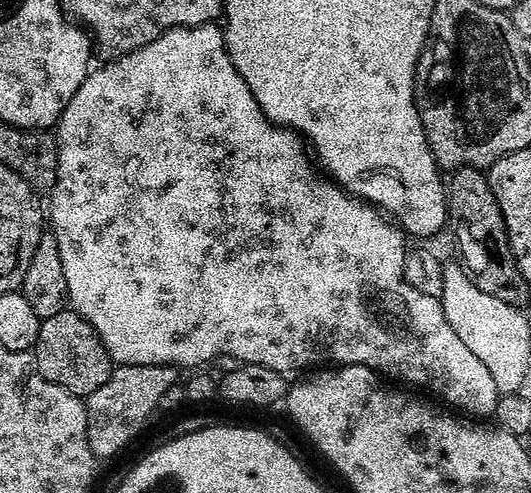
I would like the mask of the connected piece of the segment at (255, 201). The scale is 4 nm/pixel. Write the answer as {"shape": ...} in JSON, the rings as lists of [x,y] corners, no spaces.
{"shape":[[[210,22],[210,23],[207,23],[207,24],[196,24],[196,25],[194,25],[194,26],[193,26],[193,27],[180,27],[180,28],[168,28],[168,29],[167,29],[167,30],[166,30],[166,32],[164,32],[164,33],[163,33],[163,34],[162,34],[162,35],[161,35],[161,36],[160,36],[160,37],[159,37],[159,38],[155,38],[155,39],[154,39],[154,40],[151,40],[151,41],[148,41],[148,42],[147,42],[147,43],[146,43],[146,44],[144,44],[144,45],[143,45],[143,47],[142,47],[142,48],[136,48],[136,49],[135,49],[135,51],[134,51],[134,52],[127,52],[127,53],[124,53],[124,54],[121,54],[121,55],[118,55],[118,56],[117,56],[117,57],[116,57],[116,58],[113,58],[113,59],[110,59],[110,60],[113,60],[113,61],[111,61],[111,62],[110,62],[110,64],[105,64],[105,65],[103,65],[103,66],[102,66],[102,68],[101,68],[101,69],[99,69],[99,70],[98,70],[98,72],[97,72],[97,69],[96,69],[96,70],[93,70],[93,71],[90,71],[90,73],[89,73],[89,75],[88,75],[88,76],[86,76],[86,78],[85,78],[85,80],[84,80],[84,81],[83,81],[83,82],[82,82],[82,83],[81,83],[81,85],[80,85],[80,86],[79,86],[79,90],[75,90],[75,94],[74,94],[74,95],[73,95],[73,97],[72,97],[72,98],[71,98],[71,102],[67,102],[67,106],[66,106],[66,107],[65,107],[65,109],[64,109],[64,110],[63,110],[63,114],[62,114],[62,115],[61,115],[61,116],[60,116],[60,118],[59,118],[59,119],[58,119],[58,120],[57,120],[57,123],[56,123],[56,125],[55,125],[55,141],[56,141],[56,148],[57,148],[57,180],[56,180],[56,181],[55,181],[55,182],[54,182],[54,184],[53,184],[53,187],[52,187],[52,189],[51,189],[51,191],[50,191],[50,192],[49,192],[49,193],[48,193],[48,196],[47,196],[47,197],[49,197],[49,206],[48,206],[48,202],[47,202],[47,220],[48,220],[48,223],[49,223],[49,224],[50,224],[50,225],[51,225],[51,223],[53,223],[53,225],[51,225],[51,231],[52,231],[52,234],[53,234],[53,237],[54,237],[54,238],[55,238],[55,242],[56,242],[56,243],[57,243],[57,249],[58,249],[58,250],[59,250],[59,262],[63,262],[63,278],[67,278],[67,300],[68,300],[68,303],[69,303],[69,304],[70,304],[70,305],[71,305],[71,308],[72,308],[72,311],[75,311],[75,312],[77,312],[77,313],[79,313],[79,315],[80,315],[80,316],[81,316],[81,317],[82,317],[82,318],[83,318],[83,319],[85,319],[85,321],[87,321],[87,322],[88,322],[88,323],[89,323],[89,325],[91,325],[91,327],[92,327],[92,328],[93,328],[93,329],[94,329],[94,331],[96,331],[96,332],[97,332],[97,337],[98,337],[98,338],[100,338],[100,340],[101,340],[101,342],[102,342],[102,344],[103,344],[103,346],[104,346],[104,347],[105,347],[105,349],[106,349],[106,351],[108,351],[108,352],[109,352],[109,358],[110,358],[110,361],[113,361],[113,362],[116,362],[116,363],[117,363],[117,364],[118,364],[118,365],[123,365],[123,364],[163,364],[163,365],[166,365],[166,366],[182,366],[182,365],[181,365],[181,364],[205,364],[205,363],[207,363],[207,362],[208,362],[208,360],[209,360],[209,359],[211,359],[211,358],[212,358],[212,356],[230,356],[230,358],[231,358],[231,359],[233,359],[233,360],[237,360],[237,361],[233,361],[233,362],[240,362],[240,363],[241,363],[241,364],[242,364],[242,365],[246,365],[246,364],[258,364],[258,365],[259,365],[259,366],[263,366],[263,367],[264,367],[264,368],[270,368],[270,369],[271,369],[271,370],[275,370],[275,371],[276,371],[276,372],[280,372],[280,373],[282,373],[282,374],[290,374],[290,373],[289,373],[289,372],[293,372],[293,371],[295,371],[295,370],[296,370],[296,368],[305,368],[305,367],[307,367],[307,366],[308,366],[308,364],[321,364],[321,365],[317,365],[317,366],[325,366],[325,365],[328,365],[328,364],[325,364],[325,363],[327,363],[327,362],[328,362],[328,360],[334,360],[334,362],[335,362],[335,363],[334,363],[334,365],[337,365],[337,366],[344,366],[344,365],[346,365],[346,364],[358,364],[358,365],[359,365],[359,366],[363,366],[363,367],[364,367],[364,368],[368,368],[368,369],[369,369],[369,371],[370,371],[370,373],[373,373],[373,374],[377,374],[377,372],[382,372],[382,374],[383,374],[383,375],[385,375],[385,376],[390,376],[390,378],[391,378],[391,379],[393,379],[393,380],[402,380],[402,382],[403,382],[403,383],[405,383],[405,384],[414,384],[414,386],[415,386],[415,387],[417,387],[417,388],[426,388],[426,390],[427,390],[427,391],[429,391],[429,392],[434,392],[434,394],[435,394],[435,395],[437,395],[437,396],[438,396],[438,398],[439,398],[439,399],[441,399],[441,400],[446,400],[446,402],[447,402],[447,403],[449,403],[449,404],[450,404],[450,406],[451,406],[451,407],[453,407],[453,408],[462,408],[462,410],[463,410],[463,411],[465,411],[465,412],[470,412],[470,414],[471,414],[471,415],[473,415],[473,416],[489,416],[489,417],[492,417],[492,416],[493,416],[493,415],[494,415],[494,413],[496,413],[496,411],[497,411],[497,398],[498,398],[498,395],[499,395],[499,393],[498,393],[498,391],[497,391],[497,387],[496,387],[496,386],[495,386],[495,378],[491,378],[491,374],[490,374],[490,373],[489,373],[489,371],[487,371],[487,366],[483,366],[483,362],[479,362],[479,358],[475,358],[475,354],[471,354],[471,350],[467,350],[467,346],[463,346],[463,342],[459,342],[459,334],[455,334],[455,330],[451,330],[451,326],[450,326],[450,325],[449,325],[449,323],[448,323],[448,322],[447,322],[447,318],[446,318],[446,317],[445,317],[445,315],[444,315],[444,314],[443,314],[443,310],[442,310],[442,309],[441,309],[441,302],[440,302],[440,299],[437,299],[437,298],[435,298],[435,297],[429,297],[429,296],[428,296],[428,295],[427,295],[427,294],[423,294],[423,293],[421,293],[421,292],[420,292],[420,291],[419,291],[419,290],[417,290],[417,289],[416,289],[416,288],[415,288],[415,286],[413,286],[413,285],[411,285],[411,284],[409,284],[409,282],[408,282],[408,281],[406,281],[406,280],[405,280],[405,270],[404,270],[404,262],[405,262],[405,256],[406,256],[406,253],[407,253],[407,245],[406,245],[406,246],[405,246],[405,240],[406,240],[406,237],[405,237],[405,236],[404,236],[404,235],[403,235],[403,232],[402,232],[402,229],[401,229],[401,228],[400,228],[400,227],[398,227],[398,225],[397,225],[397,224],[396,224],[396,223],[393,223],[393,222],[390,222],[390,221],[389,221],[389,220],[388,220],[388,219],[386,219],[386,217],[385,217],[385,216],[384,216],[384,215],[382,215],[382,213],[381,213],[381,212],[380,212],[380,211],[378,211],[378,209],[377,209],[377,208],[376,208],[376,207],[374,207],[374,205],[372,205],[372,204],[370,204],[370,203],[369,203],[369,201],[368,201],[368,200],[363,200],[363,199],[361,199],[361,197],[359,197],[359,196],[354,196],[354,195],[353,195],[353,193],[352,193],[352,192],[347,192],[347,191],[345,191],[345,189],[344,189],[344,188],[342,188],[342,187],[341,187],[341,185],[340,185],[340,184],[338,184],[338,183],[336,183],[336,182],[334,182],[334,181],[333,181],[333,180],[332,180],[332,179],[329,179],[329,178],[326,178],[326,177],[325,177],[325,176],[324,176],[324,175],[321,175],[321,176],[322,176],[322,177],[321,177],[321,176],[313,176],[313,168],[312,168],[312,166],[311,166],[311,165],[309,165],[309,160],[308,160],[308,158],[307,158],[307,157],[305,157],[305,152],[306,152],[306,153],[307,153],[307,144],[306,144],[306,141],[305,141],[305,140],[304,140],[304,139],[302,139],[302,137],[301,137],[301,136],[300,136],[300,135],[298,135],[298,133],[296,133],[296,132],[294,132],[294,131],[293,131],[293,129],[292,129],[292,128],[283,128],[283,127],[281,127],[281,125],[280,125],[280,124],[274,124],[274,123],[273,123],[273,121],[272,121],[272,120],[269,120],[269,119],[268,119],[268,117],[266,117],[266,116],[265,116],[265,111],[263,111],[263,110],[262,110],[262,108],[261,108],[261,107],[260,107],[260,106],[259,106],[259,102],[258,102],[258,101],[257,101],[257,99],[256,99],[256,98],[255,98],[255,94],[251,94],[251,90],[250,90],[250,89],[249,89],[249,87],[248,87],[248,86],[247,86],[247,82],[246,82],[246,81],[245,81],[245,80],[244,80],[244,79],[243,79],[243,77],[242,77],[242,76],[241,76],[241,75],[240,75],[240,74],[239,74],[239,70],[235,70],[235,66],[234,66],[234,65],[233,65],[233,63],[232,63],[232,62],[231,62],[231,58],[230,58],[230,57],[229,57],[229,52],[228,52],[228,50],[227,50],[227,49],[225,49],[225,34],[224,34],[224,31],[222,31],[222,29],[221,29],[221,28],[220,28],[220,27],[218,27],[218,25],[217,25],[217,24],[216,24],[216,23],[213,23],[213,22]]]}

